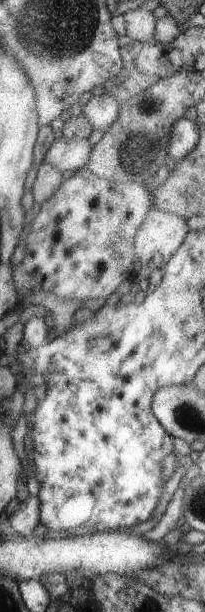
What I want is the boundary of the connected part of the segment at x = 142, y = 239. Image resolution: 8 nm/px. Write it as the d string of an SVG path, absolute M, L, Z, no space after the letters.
M153 206L134 238L140 264L151 269L163 268L189 233L185 218Z

